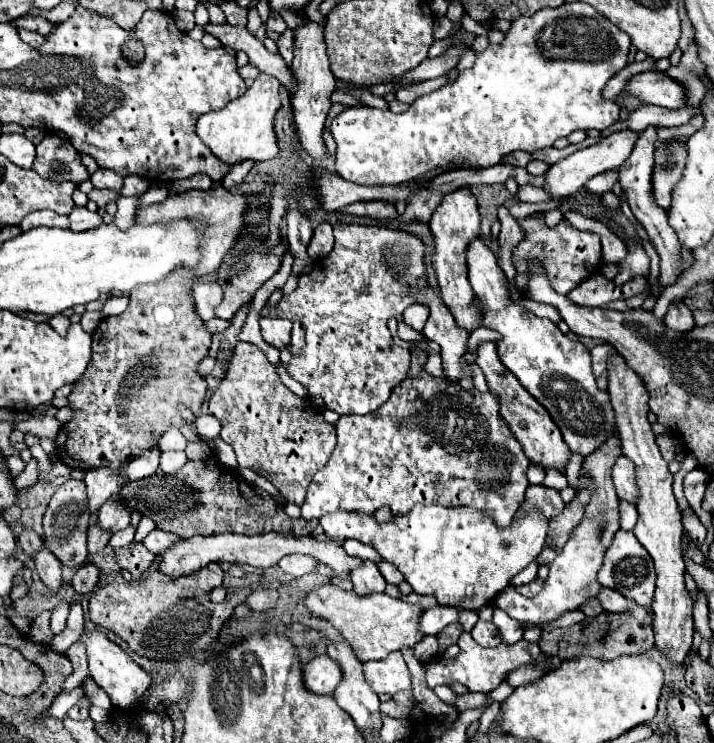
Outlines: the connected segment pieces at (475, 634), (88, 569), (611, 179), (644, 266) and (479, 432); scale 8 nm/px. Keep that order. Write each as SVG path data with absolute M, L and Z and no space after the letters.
M478 621L478 623L474 625L474 629L470 631L470 635L472 635L472 639L474 639L478 645L482 645L482 647L496 647L496 645L502 643L502 635L500 635L500 631L496 629L494 623Z
M88 563L88 565L80 567L80 569L74 573L74 577L72 577L72 587L76 589L76 593L82 593L82 595L84 595L84 593L92 593L92 591L96 589L98 581L100 581L100 569L98 569L96 565Z
M606 171L606 173L600 173L600 175L592 177L592 179L586 183L586 189L588 189L590 193L602 195L602 193L610 191L616 181L618 181L618 171Z
M630 243L628 247L628 257L626 261L620 263L620 273L614 277L614 283L620 287L624 283L628 283L630 279L642 275L642 277L648 277L650 273L650 259L646 255L646 251L642 247L638 247L636 243Z
M422 371L416 379L404 379L400 385L396 385L390 399L382 407L378 407L376 411L372 411L368 415L342 415L336 425L338 425L338 443L336 443L326 467L322 467L314 475L314 479L308 487L306 499L302 503L302 517L304 519L320 519L324 513L334 513L334 511L340 511L340 509L370 515L370 513L374 513L376 509L380 509L384 505L388 505L394 515L406 515L416 503L420 503L420 505L440 505L440 507L468 505L468 507L474 507L474 509L486 513L496 523L496 527L506 527L506 525L510 525L516 509L520 507L520 503L524 499L524 491L528 487L526 469L530 465L530 459L524 455L520 443L516 443L516 439L512 439L508 427L504 427L504 421L498 415L498 401L492 393L486 393L486 395L480 395L478 391L468 393L460 385L448 383L444 377L432 377L432 375Z

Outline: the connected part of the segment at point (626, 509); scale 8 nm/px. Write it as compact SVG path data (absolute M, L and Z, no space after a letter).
M620 501L620 529L624 531L632 531L634 525L638 521L638 511L634 503L628 501Z

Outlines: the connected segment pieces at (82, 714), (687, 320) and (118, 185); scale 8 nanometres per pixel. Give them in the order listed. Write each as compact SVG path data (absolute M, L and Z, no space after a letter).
M82 697L80 703L68 711L68 717L84 721L84 719L88 719L88 709L90 709L90 701L88 701L88 697Z
M676 301L668 307L668 313L664 315L664 323L674 331L690 331L694 327L694 317L692 311L684 305L684 301Z
M98 169L92 177L94 177L92 185L96 189L114 189L114 191L122 189L122 177L110 169Z

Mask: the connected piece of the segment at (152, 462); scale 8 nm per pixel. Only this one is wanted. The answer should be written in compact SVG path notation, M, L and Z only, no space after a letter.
M154 447L150 451L146 451L142 457L138 457L136 461L128 463L126 469L120 469L120 477L122 481L134 481L134 479L140 479L140 477L148 477L152 473L156 473L158 469L158 459L160 459L160 449Z

